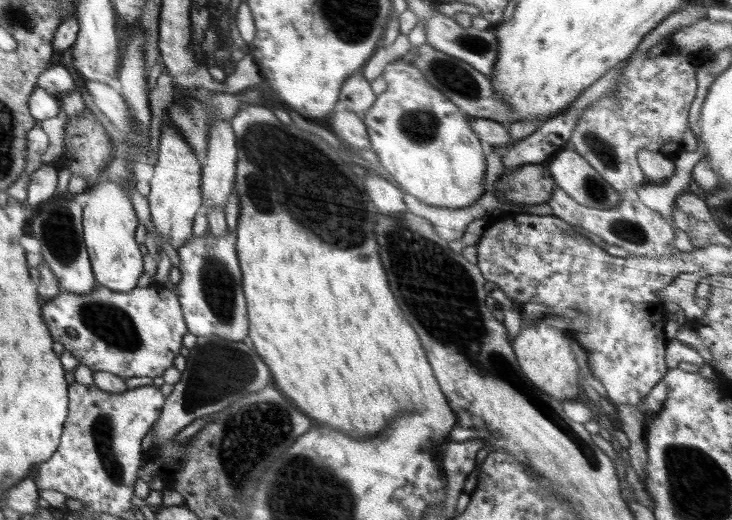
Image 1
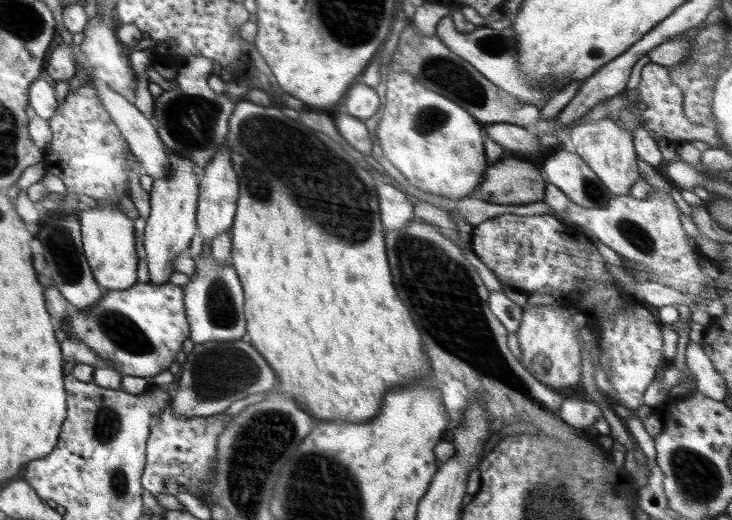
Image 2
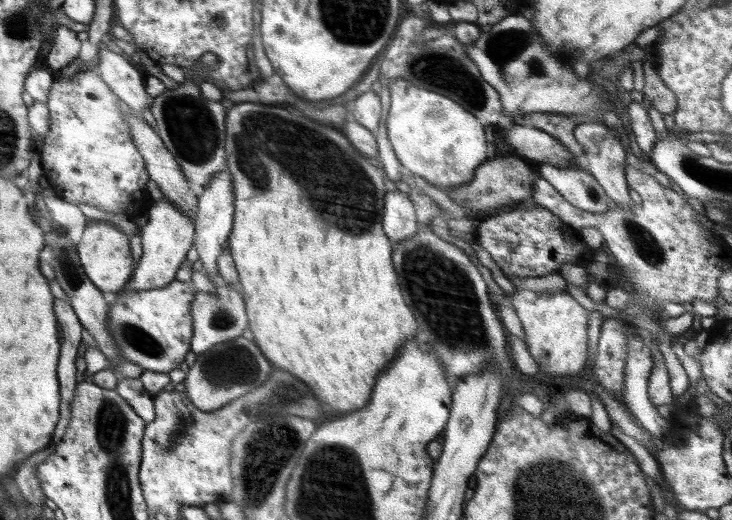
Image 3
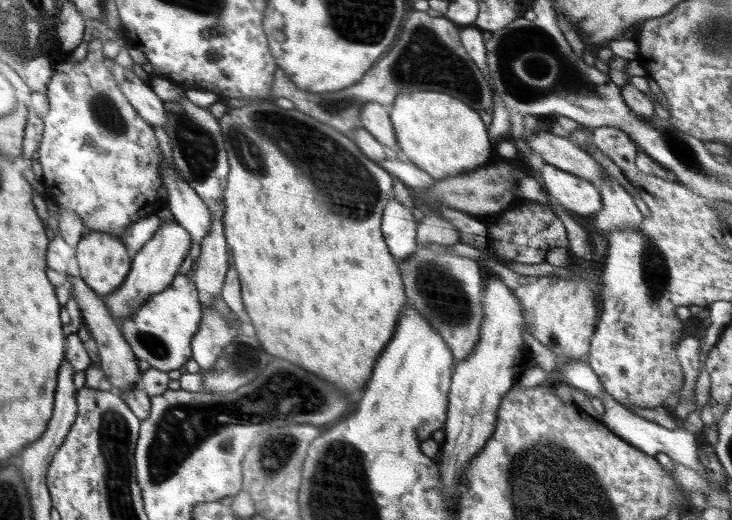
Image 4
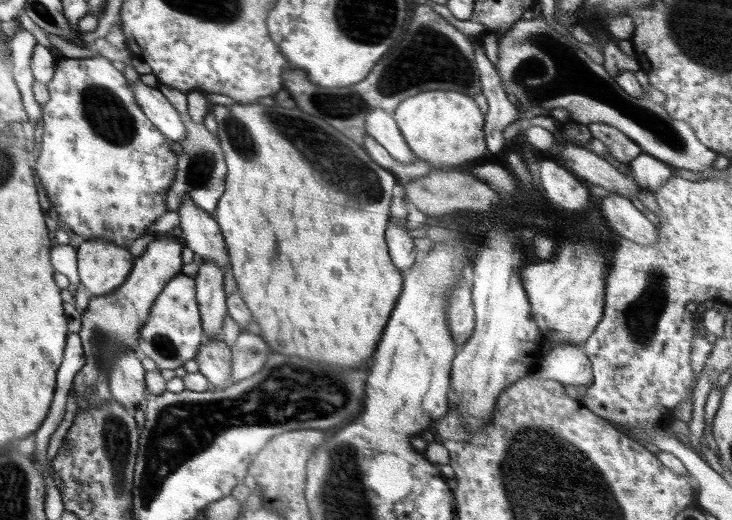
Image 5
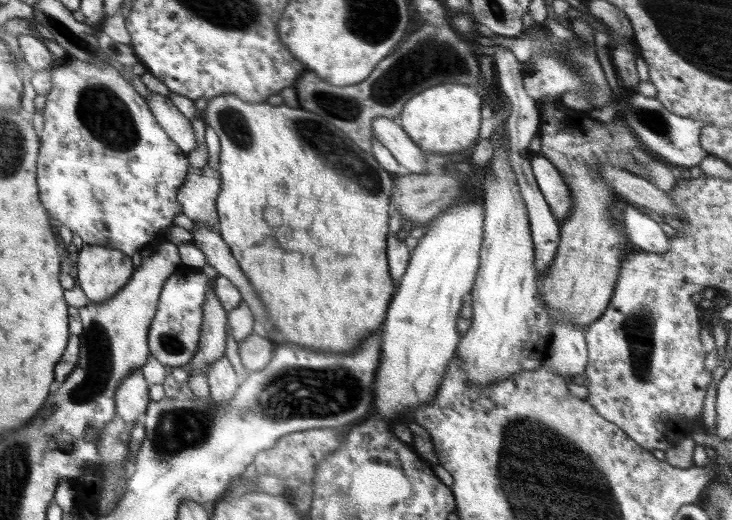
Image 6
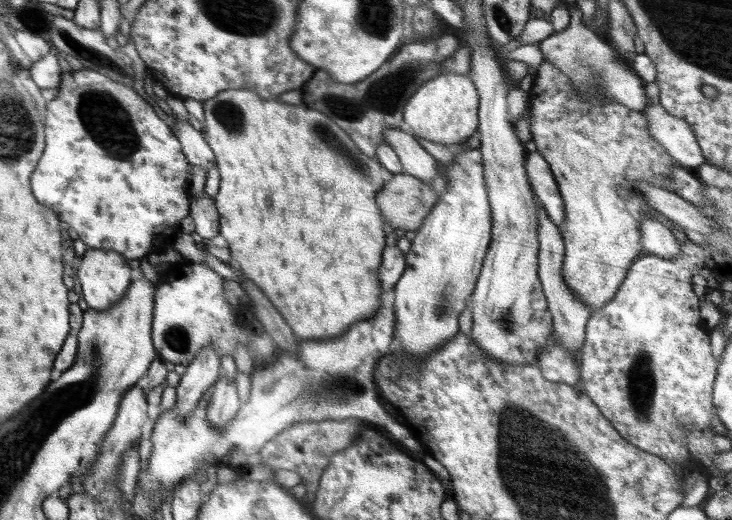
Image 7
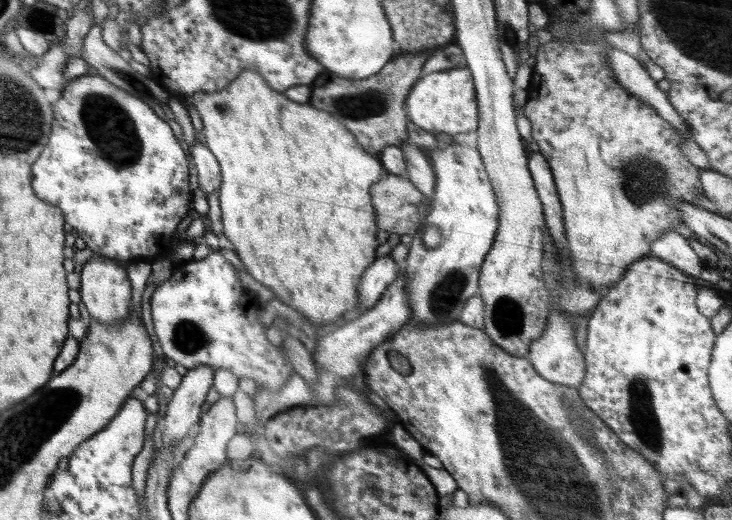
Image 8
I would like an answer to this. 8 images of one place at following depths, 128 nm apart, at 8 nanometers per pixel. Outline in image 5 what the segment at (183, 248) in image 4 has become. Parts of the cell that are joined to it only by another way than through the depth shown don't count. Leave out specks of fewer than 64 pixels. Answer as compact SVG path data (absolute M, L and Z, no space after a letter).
M172 233L166 237L150 237L143 254L135 258L126 280L110 295L92 297L89 300L79 331L85 363L73 380L78 403L76 417L78 413L87 413L88 409L99 408L112 399L109 391L109 372L113 360L120 351L128 349L137 352L140 329L149 317L152 304L167 286L167 282L181 272L181 254L184 247L185 241Z

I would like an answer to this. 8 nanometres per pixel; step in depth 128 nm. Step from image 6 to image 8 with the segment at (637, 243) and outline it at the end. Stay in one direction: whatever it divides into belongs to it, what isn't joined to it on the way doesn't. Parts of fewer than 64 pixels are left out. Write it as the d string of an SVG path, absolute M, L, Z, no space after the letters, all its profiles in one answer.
M675 231L662 234L660 239L655 240L651 244L649 256L669 262L695 277L700 277L704 267L688 240Z

